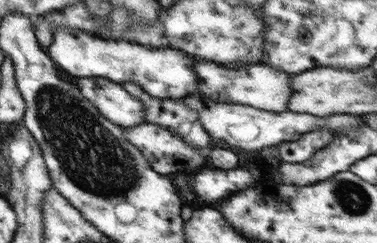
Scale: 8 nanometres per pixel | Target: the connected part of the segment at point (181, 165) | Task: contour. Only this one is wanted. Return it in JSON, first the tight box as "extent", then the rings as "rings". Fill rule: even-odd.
{"extent":[125,122,225,176],"rings":[[[143,122],[141,125],[126,128],[125,130],[127,139],[135,145],[135,147],[141,149],[143,156],[147,157],[147,160],[150,161],[151,167],[161,175],[174,176],[179,172],[188,172],[188,169],[193,169],[193,167],[201,165],[201,159],[208,157],[208,151],[211,147],[225,147],[221,141],[216,141],[216,139],[209,137],[206,147],[195,149],[187,145],[182,135],[179,135],[176,131],[172,131],[172,129],[168,127],[163,127],[156,123]]]}

